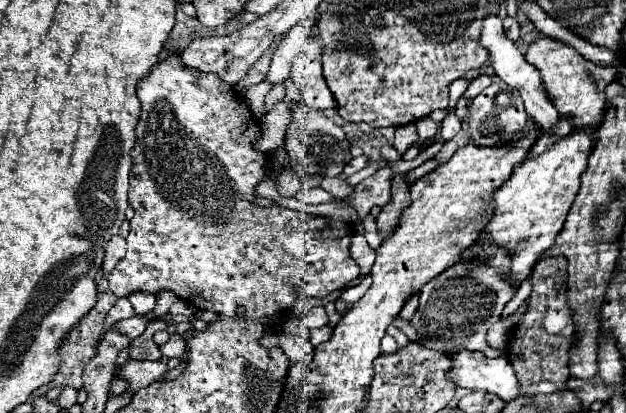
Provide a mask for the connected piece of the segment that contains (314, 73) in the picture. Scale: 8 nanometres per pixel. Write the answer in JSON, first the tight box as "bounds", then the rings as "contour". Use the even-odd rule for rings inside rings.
{"bounds":[291,34,335,110],"contour":[[[309,34],[309,44],[305,50],[295,58],[293,70],[291,70],[297,88],[301,90],[301,98],[307,106],[327,110],[335,108],[335,96],[331,94],[323,70],[321,70],[321,46],[315,42],[315,38]]]}

